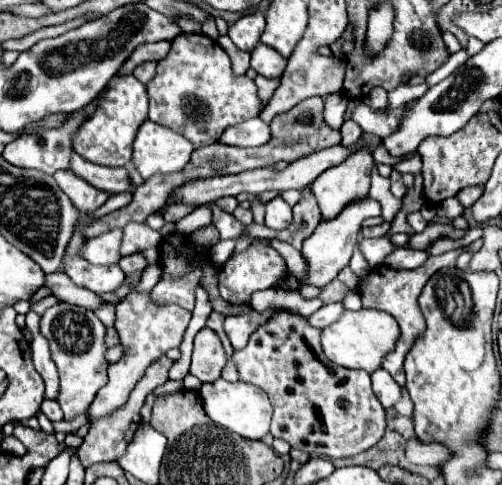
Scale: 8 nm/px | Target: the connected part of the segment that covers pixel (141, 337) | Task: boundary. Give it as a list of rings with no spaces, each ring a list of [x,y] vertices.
[[[129,292],[119,304],[117,304],[117,320],[115,320],[115,330],[119,334],[121,344],[125,346],[125,356],[109,366],[109,382],[105,388],[101,388],[93,400],[93,404],[89,406],[89,422],[103,416],[113,414],[115,410],[119,410],[131,390],[135,388],[137,380],[143,376],[143,372],[147,370],[147,366],[151,362],[155,362],[157,358],[161,358],[167,350],[171,348],[179,348],[183,334],[189,326],[191,320],[191,312],[175,306],[175,304],[167,304],[167,306],[159,306],[159,304],[151,304],[149,294],[139,294],[139,292]]]

